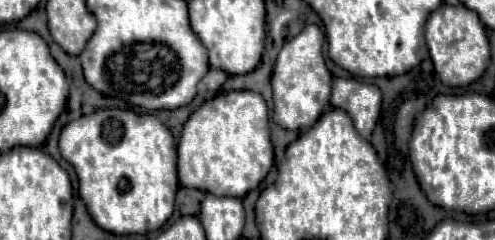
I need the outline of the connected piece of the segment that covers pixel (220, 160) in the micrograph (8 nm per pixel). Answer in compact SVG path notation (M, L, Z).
M250 90L226 92L204 102L184 124L178 142L178 178L186 188L214 196L244 198L274 164L268 130L268 108L260 94Z

